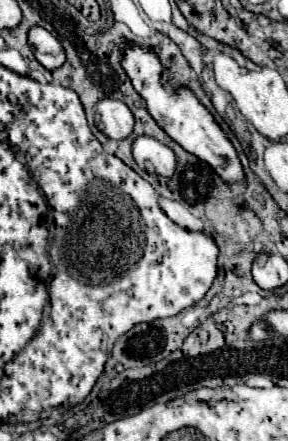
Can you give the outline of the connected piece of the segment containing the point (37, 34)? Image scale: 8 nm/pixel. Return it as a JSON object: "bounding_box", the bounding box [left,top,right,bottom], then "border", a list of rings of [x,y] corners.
{"bounding_box":[27,28,65,70],"border":[[[29,28],[27,32],[27,42],[35,54],[35,58],[47,68],[47,70],[55,70],[65,62],[65,52],[63,46],[59,44],[59,40],[55,36],[51,36],[45,28]]]}

